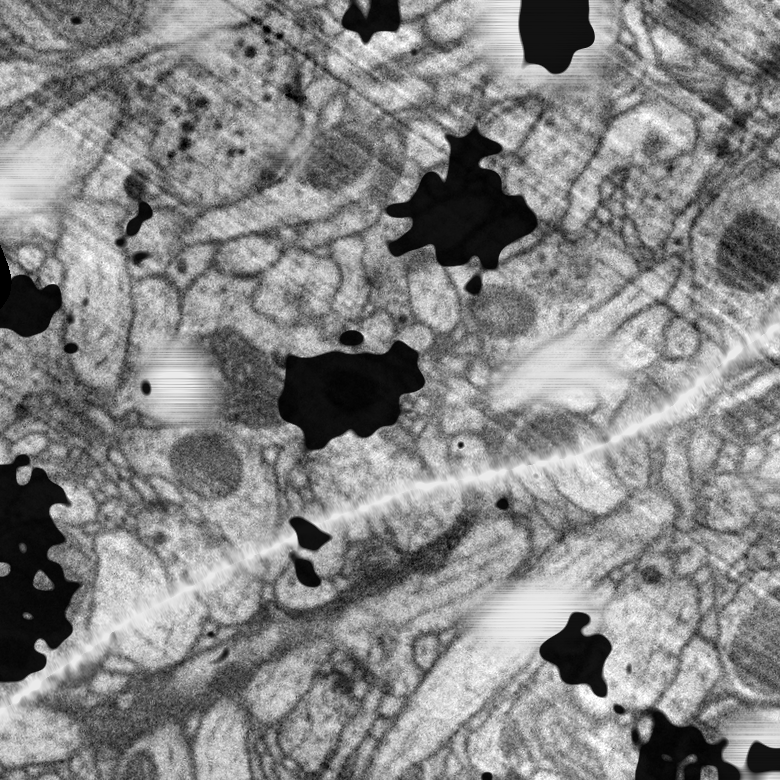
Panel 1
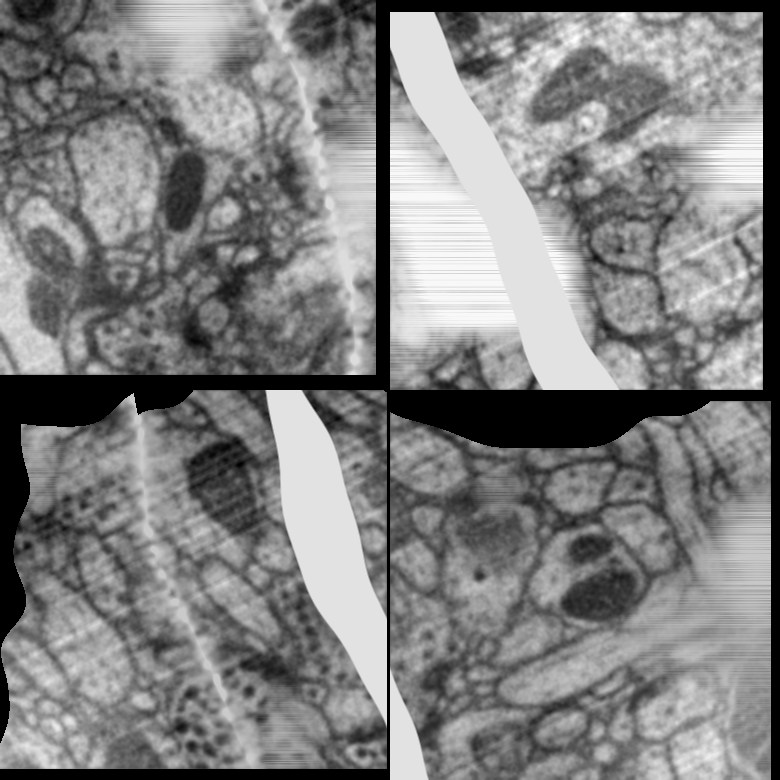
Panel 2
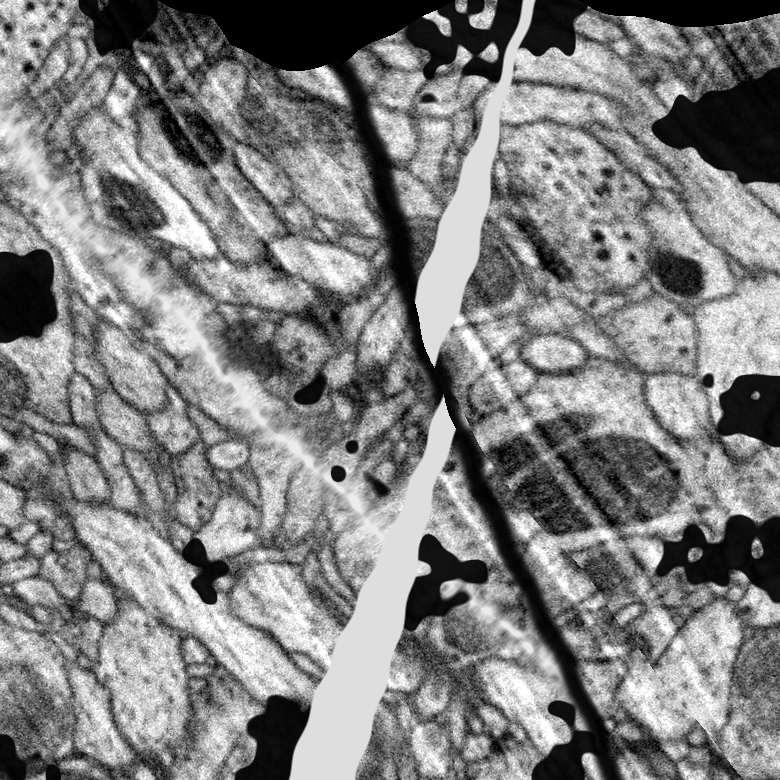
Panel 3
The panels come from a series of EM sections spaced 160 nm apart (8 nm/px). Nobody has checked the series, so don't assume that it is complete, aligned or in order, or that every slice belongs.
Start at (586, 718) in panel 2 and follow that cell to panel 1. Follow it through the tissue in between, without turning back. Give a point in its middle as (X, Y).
(249, 256)

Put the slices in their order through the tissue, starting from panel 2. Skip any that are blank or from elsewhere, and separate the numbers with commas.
2, 3, 1

